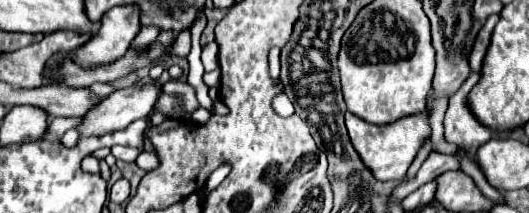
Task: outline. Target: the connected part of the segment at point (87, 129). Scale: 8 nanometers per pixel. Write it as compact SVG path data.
M150 83L144 87L126 87L110 93L98 105L94 105L76 127L78 135L106 135L112 131L126 129L132 121L146 117L158 97L158 85Z

